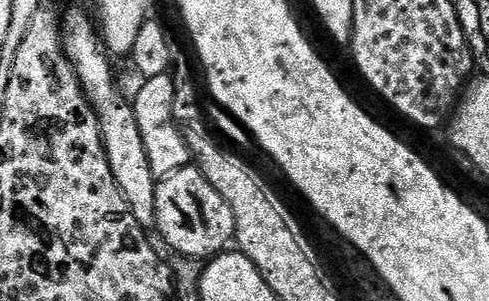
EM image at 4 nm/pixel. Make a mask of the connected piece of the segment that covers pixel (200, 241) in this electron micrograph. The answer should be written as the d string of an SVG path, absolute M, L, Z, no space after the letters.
M194 167L179 169L158 182L155 229L163 236L164 243L173 252L180 253L178 256L183 259L210 259L224 252L235 240L235 220L233 211L229 211L229 203L221 199L217 187L213 187L213 183L205 179L203 172Z

